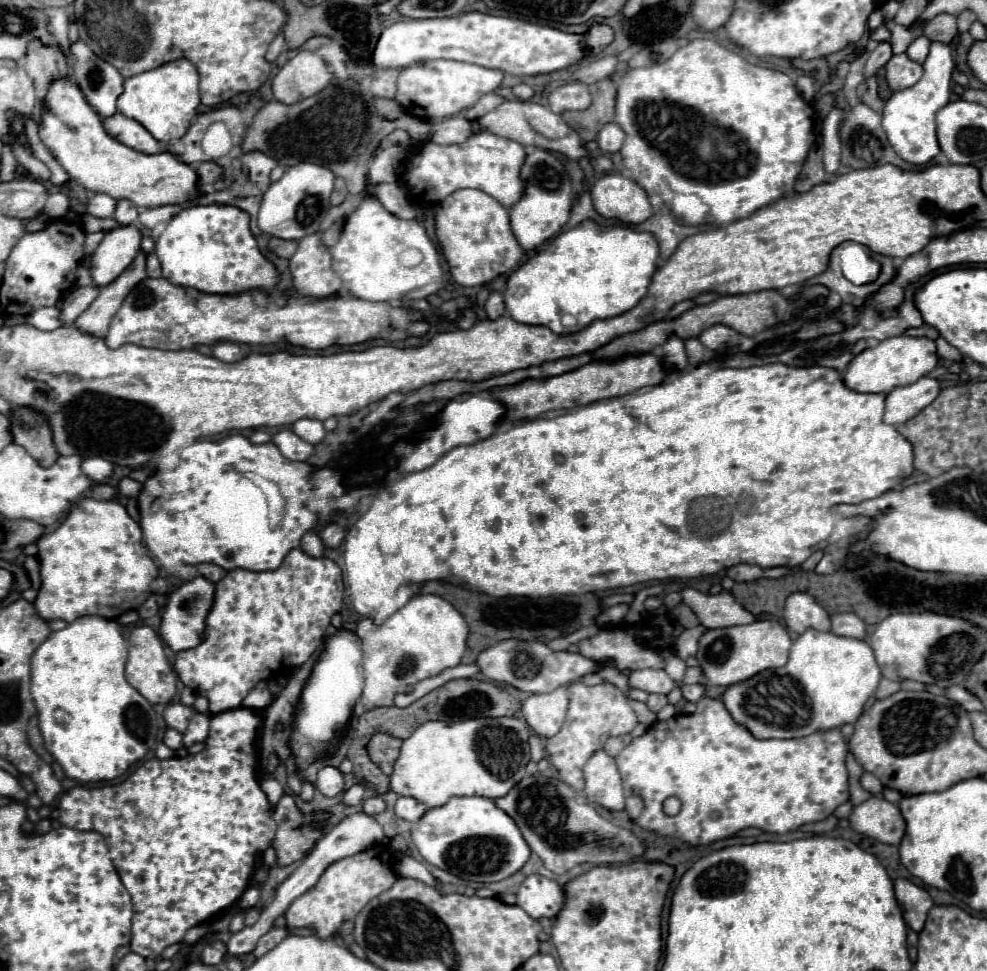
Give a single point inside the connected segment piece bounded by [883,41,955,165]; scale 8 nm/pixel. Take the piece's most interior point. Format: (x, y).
(909, 116)

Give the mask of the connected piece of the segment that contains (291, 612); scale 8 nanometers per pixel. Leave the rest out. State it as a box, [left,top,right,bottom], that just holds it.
[175,549,343,713]

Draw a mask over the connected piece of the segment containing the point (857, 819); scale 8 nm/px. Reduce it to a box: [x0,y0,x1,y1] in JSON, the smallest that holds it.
[849,795,905,845]

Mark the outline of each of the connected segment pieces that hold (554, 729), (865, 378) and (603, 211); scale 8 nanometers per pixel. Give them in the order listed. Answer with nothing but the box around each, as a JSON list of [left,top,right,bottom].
[[521,689,567,737],[843,335,937,395],[591,173,653,225]]

